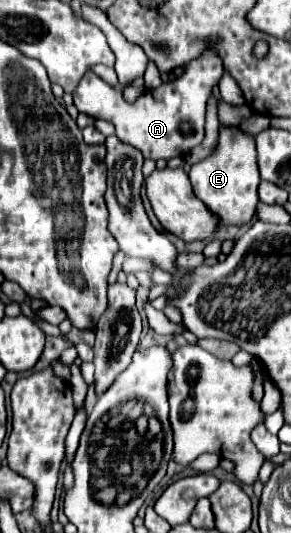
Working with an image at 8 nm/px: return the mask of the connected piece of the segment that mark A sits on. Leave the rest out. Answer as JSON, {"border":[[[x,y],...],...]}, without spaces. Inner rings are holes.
{"border":[[[205,51],[187,65],[183,77],[179,77],[177,81],[163,83],[157,89],[145,91],[135,101],[127,101],[121,91],[107,85],[95,73],[87,73],[87,77],[83,77],[83,81],[79,81],[79,87],[73,91],[73,103],[79,109],[79,113],[85,113],[93,119],[111,121],[115,125],[115,135],[119,137],[119,141],[139,149],[143,153],[143,157],[149,157],[153,161],[157,161],[157,159],[167,159],[169,161],[173,157],[185,157],[193,147],[197,147],[203,141],[205,137],[205,105],[207,105],[207,99],[211,95],[213,85],[219,83],[221,75],[223,75],[223,63],[221,63],[219,55],[215,51]],[[183,125],[191,131],[179,131],[179,127],[183,127]]]}

